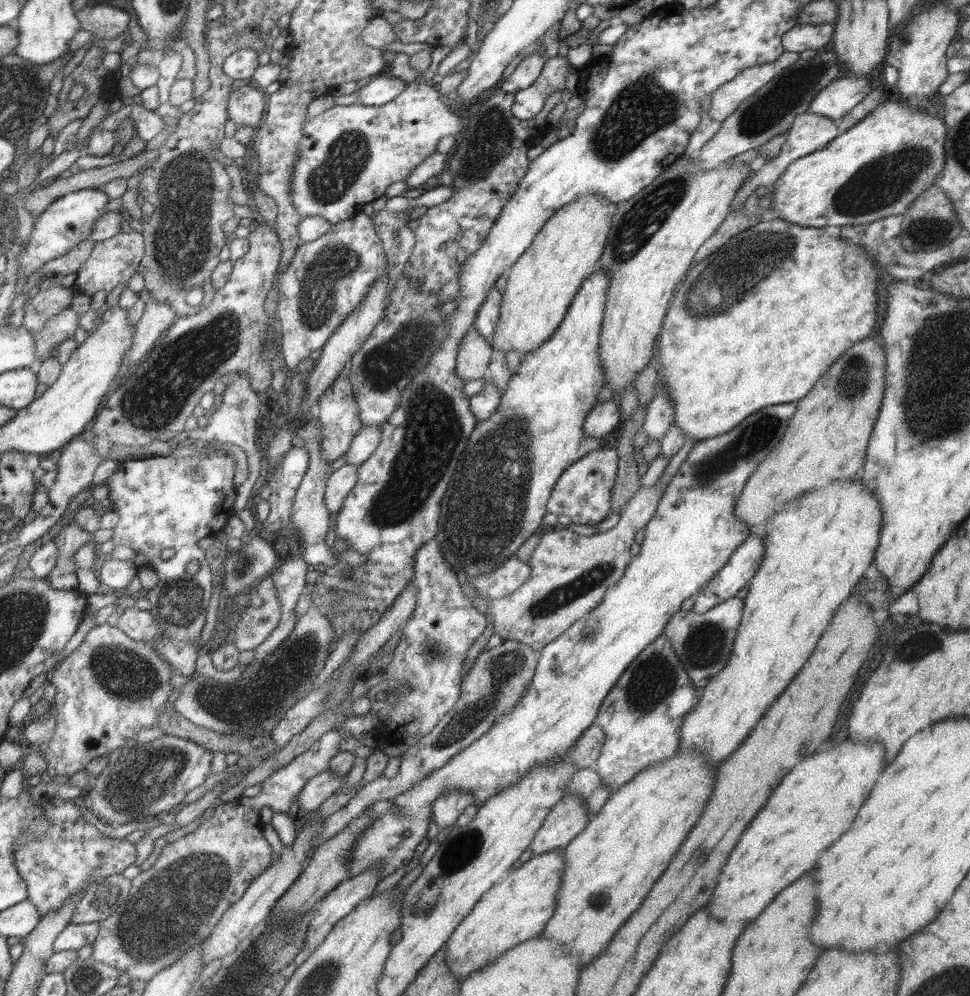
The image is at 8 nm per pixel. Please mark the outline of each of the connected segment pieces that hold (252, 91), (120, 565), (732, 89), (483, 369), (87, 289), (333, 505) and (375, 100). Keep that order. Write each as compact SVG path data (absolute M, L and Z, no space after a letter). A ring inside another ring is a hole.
M253 84L231 91L227 101L228 119L235 126L257 126L265 108L263 90Z
M108 556L101 558L96 578L99 583L109 588L124 591L133 576L137 576L139 568L133 560L118 560Z
M783 51L783 54L779 54L779 58L773 60L773 62L751 66L742 70L729 82L723 83L711 93L707 116L711 120L718 120L719 122L725 120L740 102L755 94L756 90L765 86L771 78L797 60L799 60L799 52Z
M471 328L459 342L455 373L463 382L481 379L488 372L492 346Z
M124 227L111 238L95 242L90 255L81 263L75 272L72 290L75 294L93 297L96 292L112 292L117 286L126 287L129 279L135 274L144 251L142 234Z
M344 464L327 477L323 504L329 513L338 512L345 495L357 483L357 467L357 464Z
M373 75L367 84L356 89L356 103L363 104L363 106L381 106L399 95L404 87L405 83L394 76Z

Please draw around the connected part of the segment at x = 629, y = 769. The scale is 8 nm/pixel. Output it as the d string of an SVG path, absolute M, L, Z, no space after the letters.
M664 634L650 642L629 663L601 701L595 720L605 739L594 769L611 794L647 766L675 756L679 746L679 725L684 715L697 705L699 697L699 690L692 686Z

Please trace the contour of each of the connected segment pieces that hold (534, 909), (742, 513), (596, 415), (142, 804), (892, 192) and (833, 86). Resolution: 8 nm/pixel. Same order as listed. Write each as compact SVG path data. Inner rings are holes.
M563 848L533 854L519 868L510 870L501 882L493 884L490 890L479 897L445 943L445 964L453 976L462 980L467 974L496 960L503 952L541 932L555 909L559 881L565 865L563 855Z
M865 337L851 345L815 382L811 392L796 401L796 409L787 429L773 450L755 467L745 481L739 497L733 503L733 516L739 518L749 529L760 529L783 502L795 500L808 489L819 488L835 480L853 480L865 462L869 434L879 413L885 390L885 352L880 338Z
M615 398L604 402L596 402L587 416L585 416L582 429L587 436L601 438L615 430L617 422L621 421L619 405Z
M165 733L150 742L135 740L125 746L118 762L111 766L105 764L84 793L96 816L112 826L131 821L146 825L167 812L175 811L189 790L203 784L212 774L212 754L201 744Z
M885 98L883 103L877 105L865 118L862 118L859 122L851 126L851 128L848 128L842 134L837 135L836 138L833 138L833 140L827 143L826 148L811 152L791 162L779 178L774 181L773 189L768 190L768 193L771 194L771 209L775 212L775 217L778 217L781 221L789 222L791 225L815 228L823 228L826 226L838 226L840 228L843 226L856 226L873 222L873 220L885 216L903 214L911 205L911 202L914 202L915 198L918 198L919 194L923 193L923 190L935 184L935 177L937 177L937 174L941 171L945 161L943 147L945 131L947 130L945 130L945 124L942 118L939 118L935 112L913 110L913 108L911 108L907 102L903 102L903 100L887 100Z
M839 76L811 99L809 112L838 122L871 91L870 80Z

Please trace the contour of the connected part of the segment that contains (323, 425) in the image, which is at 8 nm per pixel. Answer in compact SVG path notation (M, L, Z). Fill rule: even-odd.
M347 375L337 376L333 380L333 384L317 398L315 409L318 413L317 418L319 418L319 435L321 450L323 450L323 460L330 465L331 462L346 453L353 436L362 428L360 426L361 420L359 420L357 400L353 396L353 388L349 384Z

